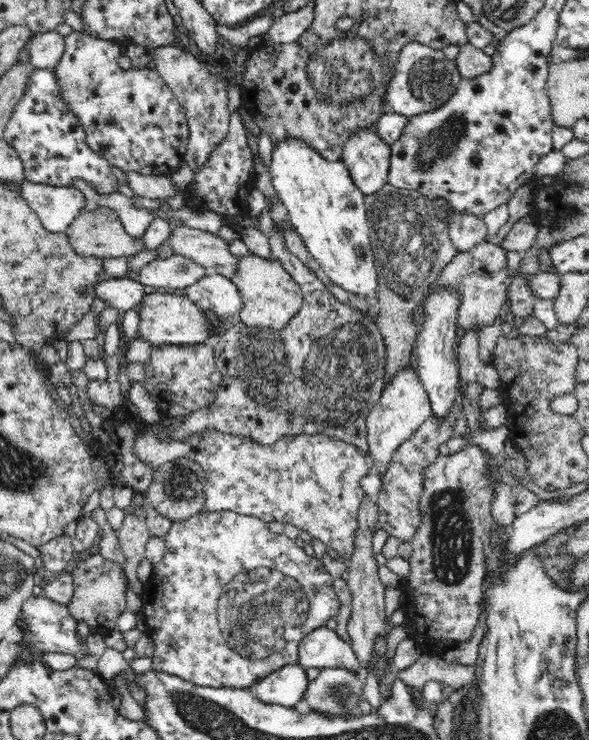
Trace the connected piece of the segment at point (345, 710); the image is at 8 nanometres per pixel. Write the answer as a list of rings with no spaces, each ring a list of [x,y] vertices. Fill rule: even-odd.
[[[324,666],[319,669],[317,677],[308,682],[302,700],[310,711],[351,719],[361,713],[365,680],[364,673]]]

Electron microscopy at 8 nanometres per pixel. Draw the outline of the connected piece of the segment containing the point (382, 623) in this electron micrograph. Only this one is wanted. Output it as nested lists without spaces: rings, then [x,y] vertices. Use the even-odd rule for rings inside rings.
[[[368,495],[362,499],[358,513],[358,522],[359,529],[355,536],[354,550],[352,556],[346,562],[349,569],[347,570],[345,581],[352,593],[351,614],[346,628],[349,634],[350,646],[356,655],[356,659],[358,659],[358,663],[360,663],[360,668],[363,671],[367,670],[367,672],[374,671],[379,684],[380,680],[395,667],[389,662],[389,658],[386,657],[387,652],[382,655],[377,654],[375,644],[379,637],[386,641],[394,624],[390,621],[390,616],[387,616],[385,585],[378,577],[378,565],[374,559],[374,552],[372,552],[372,534],[374,534],[374,528],[379,526],[379,508],[376,503],[370,500]]]

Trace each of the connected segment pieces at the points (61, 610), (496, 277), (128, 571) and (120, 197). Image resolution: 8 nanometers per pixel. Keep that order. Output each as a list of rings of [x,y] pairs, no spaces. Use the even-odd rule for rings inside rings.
[[[36,596],[26,600],[22,606],[23,624],[25,624],[25,634],[23,640],[35,650],[35,652],[60,653],[65,655],[74,655],[76,660],[80,660],[87,655],[87,646],[85,639],[82,638],[76,629],[78,620],[76,620],[68,606],[62,605],[48,598],[38,598]]]
[[[484,242],[473,246],[466,252],[460,251],[425,288],[424,296],[422,296],[423,302],[418,304],[412,312],[413,322],[420,330],[426,322],[424,307],[427,298],[432,293],[436,293],[436,290],[452,289],[460,295],[460,304],[456,310],[458,327],[468,330],[474,328],[476,324],[490,326],[501,314],[500,309],[507,300],[507,286],[512,281],[513,278],[508,275],[506,269],[506,250],[503,247]]]
[[[134,513],[125,515],[124,522],[116,533],[124,553],[125,576],[129,578],[129,581],[133,584],[134,592],[140,597],[144,584],[138,581],[137,568],[146,559],[146,543],[150,540],[152,534],[148,530],[145,519]]]
[[[82,179],[74,180],[74,187],[80,190],[86,201],[85,206],[96,209],[96,206],[111,208],[119,216],[120,231],[126,231],[134,241],[143,238],[146,229],[154,220],[160,218],[175,227],[185,226],[185,222],[174,217],[162,217],[146,208],[136,206],[132,199],[122,193],[110,193],[109,195],[98,195],[96,191],[90,189]]]

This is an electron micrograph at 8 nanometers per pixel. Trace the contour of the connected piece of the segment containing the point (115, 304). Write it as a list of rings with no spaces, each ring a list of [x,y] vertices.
[[[126,276],[123,279],[110,278],[96,282],[92,286],[92,291],[94,298],[104,301],[108,307],[117,308],[121,314],[140,304],[145,294],[144,285],[139,280],[130,280]]]

